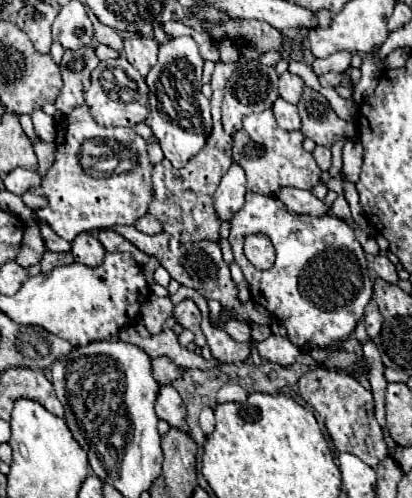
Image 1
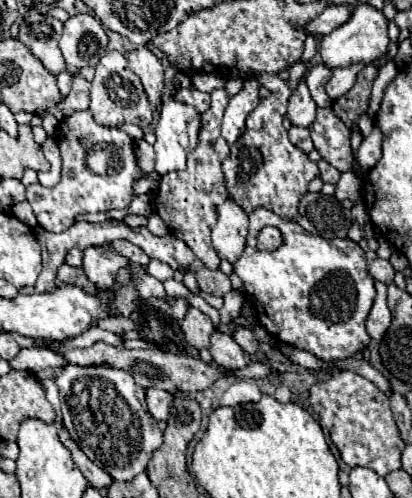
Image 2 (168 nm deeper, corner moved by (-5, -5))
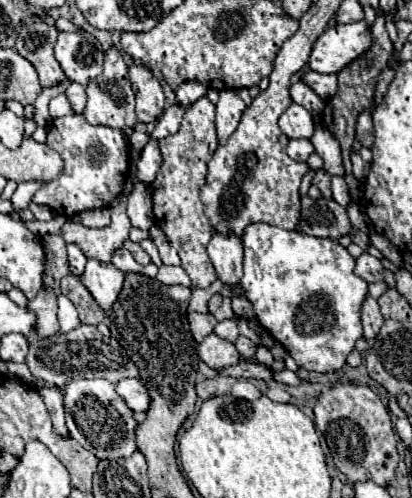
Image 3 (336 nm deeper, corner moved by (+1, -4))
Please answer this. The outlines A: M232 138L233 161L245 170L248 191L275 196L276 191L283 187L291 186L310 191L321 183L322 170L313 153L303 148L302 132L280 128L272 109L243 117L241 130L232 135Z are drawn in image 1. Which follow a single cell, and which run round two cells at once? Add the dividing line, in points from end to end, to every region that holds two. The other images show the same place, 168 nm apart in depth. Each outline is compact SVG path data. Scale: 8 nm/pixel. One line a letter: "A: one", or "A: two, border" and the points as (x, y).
A: one

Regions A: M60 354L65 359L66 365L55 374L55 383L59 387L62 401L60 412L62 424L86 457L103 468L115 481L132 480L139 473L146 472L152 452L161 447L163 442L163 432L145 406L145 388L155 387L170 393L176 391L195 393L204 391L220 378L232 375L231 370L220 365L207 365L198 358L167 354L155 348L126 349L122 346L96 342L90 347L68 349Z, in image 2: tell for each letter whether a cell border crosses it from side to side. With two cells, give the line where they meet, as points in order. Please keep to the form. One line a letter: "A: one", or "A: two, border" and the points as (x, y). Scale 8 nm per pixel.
A: two, border (66, 365), (104, 365), (125, 370), (137, 385), (144, 388)

